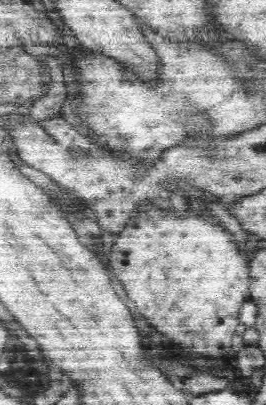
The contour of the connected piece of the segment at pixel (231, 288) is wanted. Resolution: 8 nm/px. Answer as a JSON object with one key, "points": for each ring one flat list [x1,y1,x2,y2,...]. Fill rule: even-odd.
{"points":[[143,208,135,214,125,229,116,234,113,249,109,253,111,269,115,273,116,283,123,283,133,307,139,309,145,321,158,337,169,337,187,353,209,353,205,357,223,357,225,353,233,353,231,338,235,337,239,327,239,311,241,304,248,301,249,265,239,255,237,243,211,223,199,217,179,218,173,211,161,214,155,208]]}

